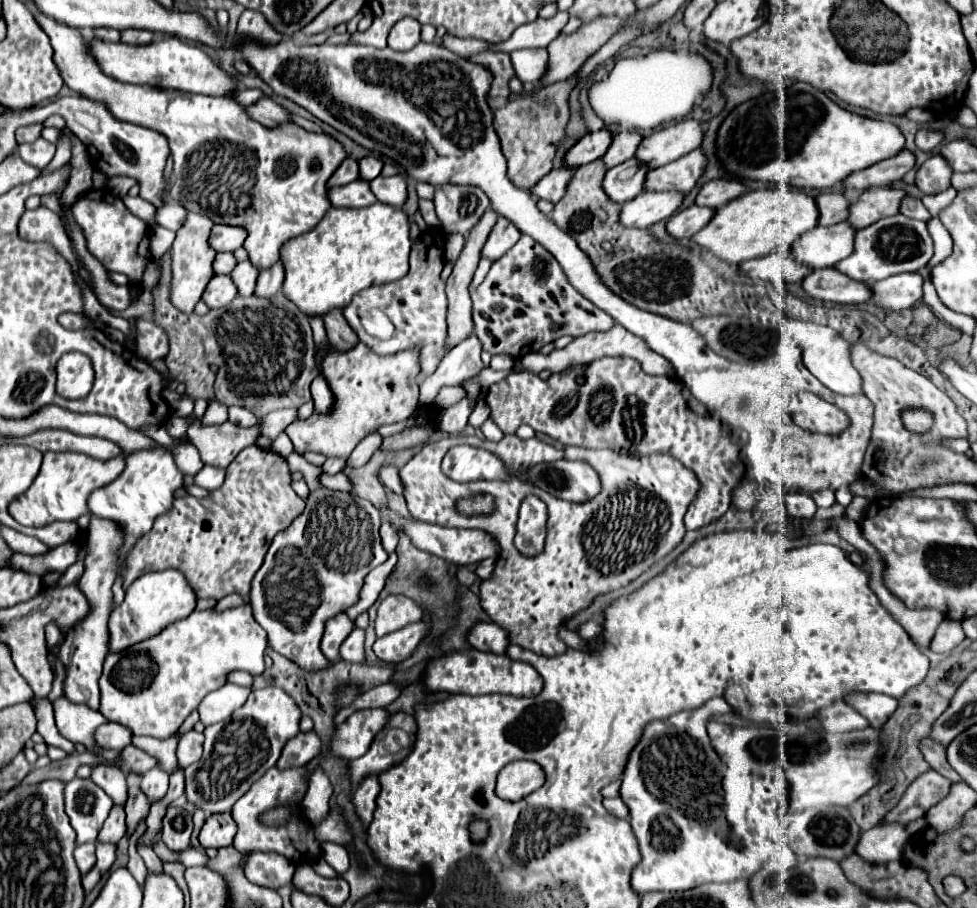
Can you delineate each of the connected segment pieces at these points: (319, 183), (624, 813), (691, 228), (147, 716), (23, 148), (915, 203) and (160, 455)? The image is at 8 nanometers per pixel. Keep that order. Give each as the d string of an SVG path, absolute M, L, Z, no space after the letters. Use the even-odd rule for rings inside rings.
M36 13L36 19L38 19L40 27L46 31L46 35L50 37L50 43L52 43L52 47L54 47L54 59L56 59L56 65L60 67L60 73L62 73L62 77L64 77L64 83L66 83L72 91L80 93L82 97L92 99L92 101L96 101L96 103L104 103L104 107L106 107L116 119L120 119L120 121L130 121L130 123L134 123L134 125L144 125L144 127L148 125L150 129L156 129L156 131L160 131L162 135L166 135L166 137L168 137L168 143L170 143L170 149L172 149L172 159L174 159L174 177L172 177L172 187L170 187L172 199L174 199L176 203L180 203L180 205L182 205L184 209L188 209L188 211L194 211L194 213L200 213L200 215L210 217L214 223L244 227L244 229L248 231L248 237L246 237L246 241L244 241L244 249L248 251L250 263L252 263L258 271L264 271L264 269L272 267L272 265L280 259L278 251L280 251L282 243L288 241L288 239L292 239L292 237L298 237L300 233L310 231L310 229L324 217L324 213L330 209L330 203L328 203L328 199L326 199L326 179L328 179L328 177L336 171L336 167L346 159L344 147L342 147L334 137L324 135L324 133L306 131L306 129L298 127L296 123L280 123L280 125L276 125L274 129L268 129L268 127L264 127L264 125L260 125L260 123L248 119L248 115L244 115L244 107L238 105L238 103L236 103L234 99L230 99L230 97L210 97L210 95L196 95L196 93L186 93L186 91L176 91L176 89L162 89L162 87L152 87L152 85L128 85L128 83L120 83L120 81L116 81L116 79L106 77L106 75L96 67L94 59L86 53L86 47L84 47L86 43L84 43L84 37L82 37L80 29L72 29L72 27L68 27L68 25L64 25L64 23L56 23L54 19L50 19L50 17L42 15L42 13ZM216 143L222 145L222 151L228 149L228 153L230 153L230 149L234 149L234 147L238 147L238 149L242 149L242 151L246 149L244 161L234 161L234 165L232 165L234 169L232 169L232 171L230 171L230 165L228 165L228 171L218 173L218 167L216 167L216 165L220 165L218 159L212 157L212 155L208 155L208 153L212 151L212 145L216 145Z
M616 797L616 799L604 799L604 807L606 807L612 815L616 815L616 817L620 817L620 819L628 819L628 815L630 815L628 807L624 805L624 801L622 801L620 797Z
M692 205L672 215L666 221L666 231L678 241L690 239L692 235L696 235L696 231L700 231L700 227L704 227L704 223L708 223L708 219L712 219L712 215L714 215L714 209Z
M246 603L222 613L216 611L192 611L186 619L168 625L158 635L136 643L120 653L108 653L104 671L100 677L100 713L116 723L132 729L134 735L152 735L166 739L178 731L184 719L198 707L198 703L214 689L226 683L226 673L232 669L260 675L264 671L266 631L252 617L252 607Z
M36 139L34 143L22 143L16 149L16 153L20 155L22 161L26 161L28 165L38 167L38 169L44 169L52 161L54 151L56 151L56 145L52 145L44 139Z
M906 195L900 203L900 213L908 215L910 219L920 219L920 221L928 221L932 215L926 211L926 207L922 205L920 199L914 199L910 195Z
M154 447L154 449L144 449L136 451L132 455L126 455L126 467L124 467L124 479L134 479L134 481L120 481L120 475L110 481L104 487L98 487L92 491L88 499L88 511L100 519L114 521L122 529L122 545L118 549L118 569L116 569L116 581L112 585L114 593L114 607L122 603L124 599L124 587L122 587L122 571L126 569L126 557L138 543L138 539L148 533L152 527L154 519L158 515L164 515L172 507L174 491L182 487L182 473L178 471L174 457L166 447Z

